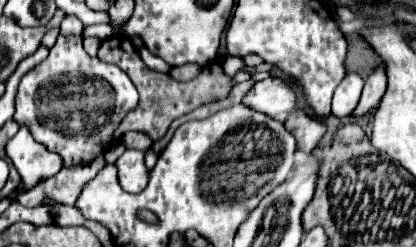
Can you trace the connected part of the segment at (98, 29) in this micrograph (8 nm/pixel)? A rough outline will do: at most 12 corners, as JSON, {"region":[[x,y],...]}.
{"region":[[111,24],[84,27],[83,38],[101,40],[113,36]]}

